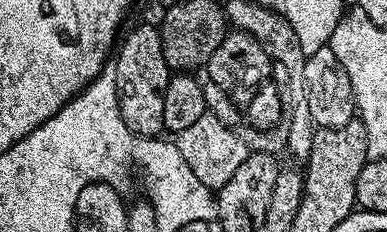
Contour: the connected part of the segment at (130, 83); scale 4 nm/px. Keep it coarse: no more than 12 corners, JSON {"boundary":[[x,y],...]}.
{"boundary":[[154,24],[113,61],[121,119],[136,137],[164,132],[165,63]]}

